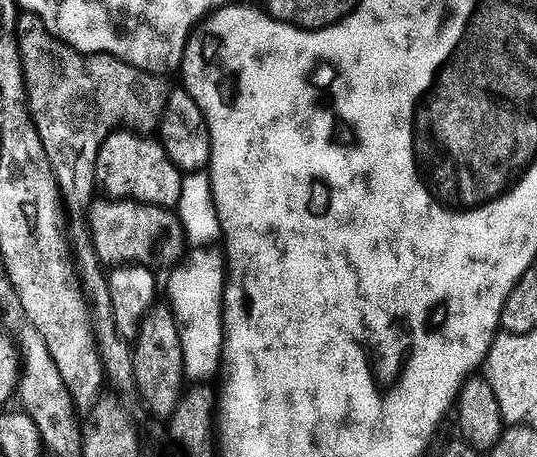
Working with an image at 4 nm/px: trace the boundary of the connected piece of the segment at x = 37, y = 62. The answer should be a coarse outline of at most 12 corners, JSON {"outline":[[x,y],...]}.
{"outline":[[21,37],[34,127],[71,219],[110,134],[159,129],[167,79]]}

